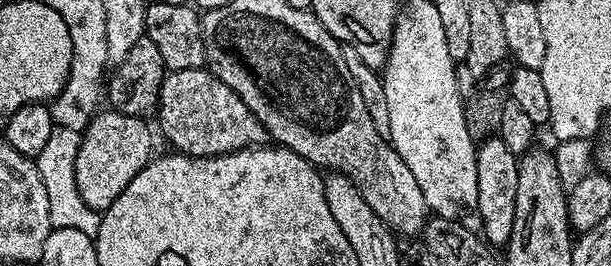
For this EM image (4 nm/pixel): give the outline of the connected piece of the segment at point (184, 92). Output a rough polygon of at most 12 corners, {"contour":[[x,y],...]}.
{"contour":[[205,67],[169,71],[156,116],[188,156],[263,145],[266,127]]}

